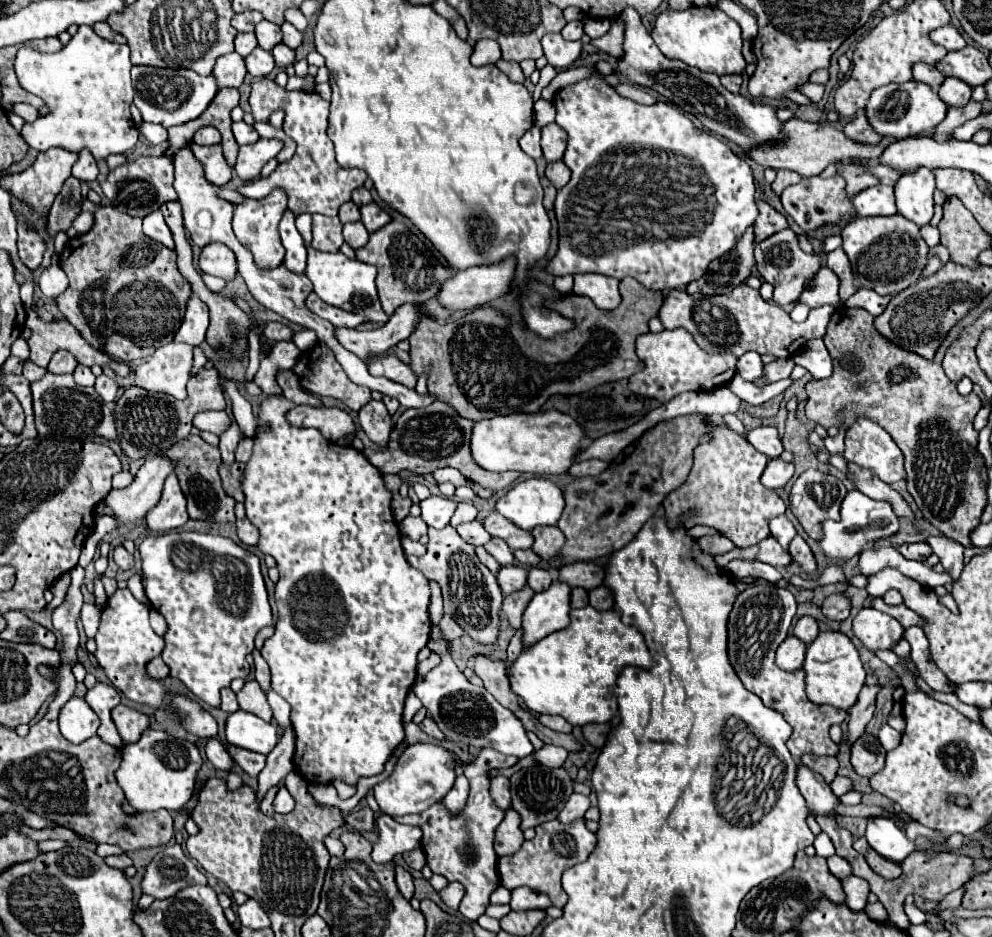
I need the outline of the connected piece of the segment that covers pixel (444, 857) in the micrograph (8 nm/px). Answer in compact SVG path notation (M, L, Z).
M483 748L473 762L465 764L465 776L471 782L471 794L465 810L459 816L451 816L443 804L433 804L421 814L407 814L397 818L401 824L413 824L423 830L421 848L427 856L427 866L433 870L433 874L443 874L449 882L457 880L465 886L467 894L459 904L459 912L469 920L477 920L485 912L489 904L489 894L499 886L493 832L503 820L503 810L493 806L493 800L489 796L489 778L485 776L485 772L489 768L509 768L517 762L519 758L515 756L505 756L493 748Z

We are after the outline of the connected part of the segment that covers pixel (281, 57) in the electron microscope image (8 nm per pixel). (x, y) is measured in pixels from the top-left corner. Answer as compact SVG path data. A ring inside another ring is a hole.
M283 42L277 44L271 54L275 58L275 66L277 68L287 68L287 66L291 66L295 62L295 50L291 50L289 46L285 46Z

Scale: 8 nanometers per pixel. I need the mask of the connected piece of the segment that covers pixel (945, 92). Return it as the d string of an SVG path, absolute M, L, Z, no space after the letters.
M947 78L939 88L941 100L945 100L947 106L955 106L955 108L965 106L971 100L971 92L973 92L971 86L967 86L959 78Z

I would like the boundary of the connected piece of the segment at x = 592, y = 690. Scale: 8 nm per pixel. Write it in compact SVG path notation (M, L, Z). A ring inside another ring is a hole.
M591 606L571 610L571 624L559 632L553 632L523 650L511 668L511 690L521 696L529 710L537 714L559 714L573 726L585 726L591 722L609 722L617 712L617 676L627 664L649 664L649 650L641 632L635 626L625 626L619 612L597 612Z

